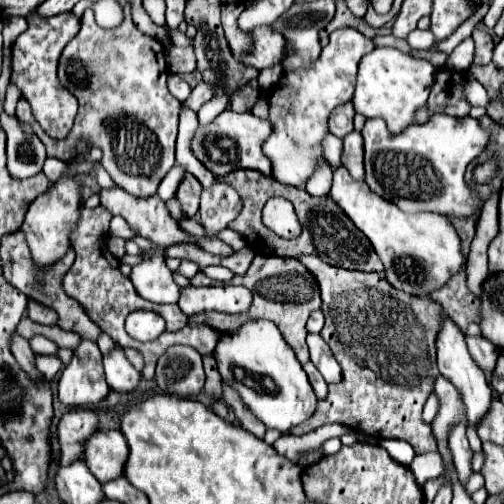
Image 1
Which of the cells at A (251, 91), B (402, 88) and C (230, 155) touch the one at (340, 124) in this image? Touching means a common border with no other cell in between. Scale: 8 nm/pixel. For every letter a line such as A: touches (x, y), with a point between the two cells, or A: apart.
A: apart
B: touches (353, 107)
C: apart

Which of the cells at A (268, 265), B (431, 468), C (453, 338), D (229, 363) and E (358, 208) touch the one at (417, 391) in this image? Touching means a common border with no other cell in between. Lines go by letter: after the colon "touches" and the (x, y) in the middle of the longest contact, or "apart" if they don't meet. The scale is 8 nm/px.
A: touches (315, 279)
B: touches (426, 452)
C: touches (435, 345)
D: touches (308, 419)
E: touches (402, 289)

